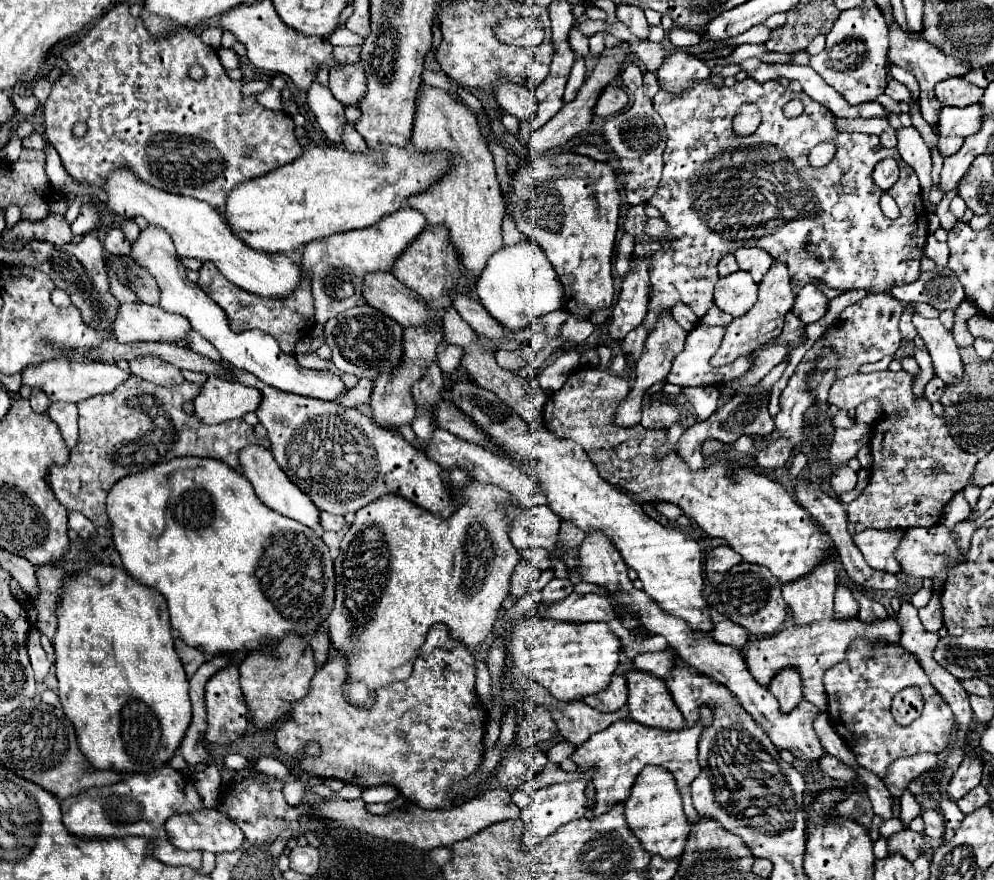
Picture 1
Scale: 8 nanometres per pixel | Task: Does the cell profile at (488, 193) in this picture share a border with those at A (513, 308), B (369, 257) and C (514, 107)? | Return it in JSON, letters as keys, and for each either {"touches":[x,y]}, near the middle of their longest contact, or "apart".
{"A":{"touches":[484,267]},"B":{"touches":[418,212]},"C":"apart"}

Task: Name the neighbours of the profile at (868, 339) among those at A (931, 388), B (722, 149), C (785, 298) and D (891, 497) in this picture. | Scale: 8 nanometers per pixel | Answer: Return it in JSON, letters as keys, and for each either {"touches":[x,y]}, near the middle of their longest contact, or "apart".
{"A":"apart","B":{"touches":[878,292]},"C":"apart","D":{"touches":[848,374]}}

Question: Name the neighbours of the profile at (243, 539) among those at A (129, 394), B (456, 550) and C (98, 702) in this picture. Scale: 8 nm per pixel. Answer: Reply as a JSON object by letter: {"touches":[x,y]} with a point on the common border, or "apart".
{"A":{"touches":[159,463]},"B":{"touches":[333,591]},"C":{"touches":[156,590]}}

